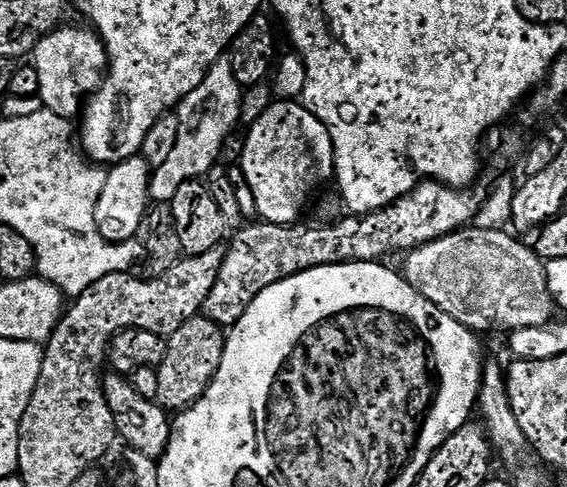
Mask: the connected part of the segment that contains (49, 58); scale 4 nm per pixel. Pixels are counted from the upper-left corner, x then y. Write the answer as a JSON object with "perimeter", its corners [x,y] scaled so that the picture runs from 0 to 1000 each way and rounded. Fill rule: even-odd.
{"perimeter":[[[113,49],[63,94],[60,133],[71,175],[67,199],[78,207],[78,224],[127,246],[132,244],[132,234],[136,240],[146,228],[155,203],[182,177],[190,111],[175,70],[146,70],[145,64],[125,62],[120,49]]]}

